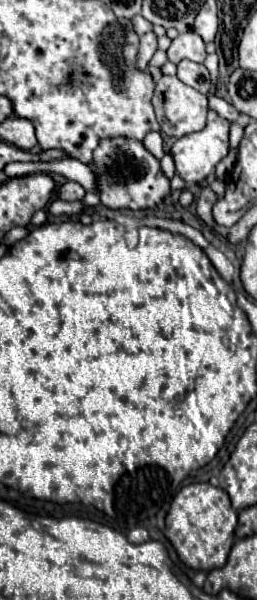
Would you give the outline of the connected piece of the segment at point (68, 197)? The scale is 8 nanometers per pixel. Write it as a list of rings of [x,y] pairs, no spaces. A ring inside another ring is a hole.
[[[66,181],[64,185],[60,185],[58,187],[58,197],[62,199],[62,201],[80,201],[82,197],[84,197],[84,187],[80,187],[78,183],[74,183],[74,181]]]

